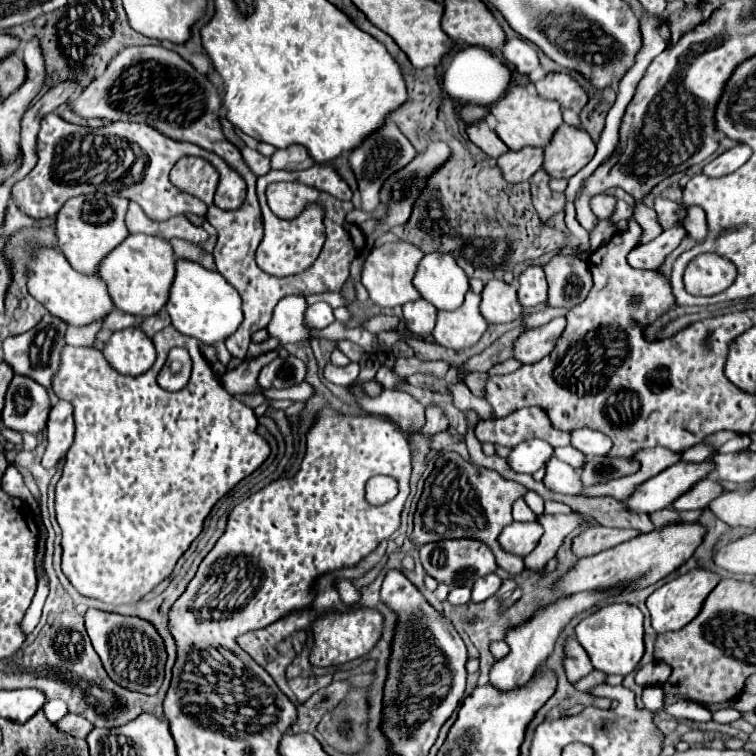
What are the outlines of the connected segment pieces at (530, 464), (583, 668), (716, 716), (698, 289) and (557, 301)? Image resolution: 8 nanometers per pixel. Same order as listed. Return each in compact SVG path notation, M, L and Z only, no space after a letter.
M528 439L510 451L508 463L514 471L532 475L534 471L546 467L548 459L552 459L552 453L554 453L552 445L540 439Z
M570 639L566 649L568 649L568 657L564 661L566 675L568 675L570 683L576 683L576 681L580 681L580 677L590 675L594 667L592 667L592 661L588 659L588 653L582 649L582 645L576 639Z
M720 709L720 711L712 713L712 721L716 721L716 723L732 723L732 721L736 721L740 717L742 715L736 709Z
M704 253L686 267L686 289L692 295L716 295L736 279L736 267L730 259L716 253Z
M554 255L546 267L548 301L552 307L574 307L582 303L592 287L592 275L588 265L576 255Z

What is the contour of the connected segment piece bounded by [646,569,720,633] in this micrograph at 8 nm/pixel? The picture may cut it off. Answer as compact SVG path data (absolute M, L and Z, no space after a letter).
M694 569L688 571L686 575L680 575L668 583L664 583L662 587L658 587L648 599L646 599L646 607L650 611L652 617L652 627L656 633L666 633L666 631L678 631L682 629L686 623L690 623L698 613L700 607L704 603L704 599L708 597L708 593L718 585L720 577L704 571L704 569Z

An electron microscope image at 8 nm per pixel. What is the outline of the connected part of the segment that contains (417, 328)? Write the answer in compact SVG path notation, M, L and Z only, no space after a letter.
M418 299L412 303L406 303L404 307L404 319L406 319L406 327L412 333L418 335L430 335L432 327L436 323L436 307L432 307L432 303L428 303L426 299Z

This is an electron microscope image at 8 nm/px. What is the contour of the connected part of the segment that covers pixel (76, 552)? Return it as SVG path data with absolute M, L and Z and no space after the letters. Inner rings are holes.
M166 327L152 341L158 357L144 375L120 375L110 367L102 351L66 345L60 357L60 371L52 379L54 393L74 405L74 419L78 423L76 439L64 459L64 473L56 485L56 519L62 529L62 573L78 593L109 604L138 603L164 581L182 553L202 533L204 519L216 501L256 471L270 455L268 441L256 431L256 415L250 407L230 397L214 379L212 367L202 357L196 339ZM172 347L184 347L192 357L190 383L174 393L164 391L156 383L156 375Z

